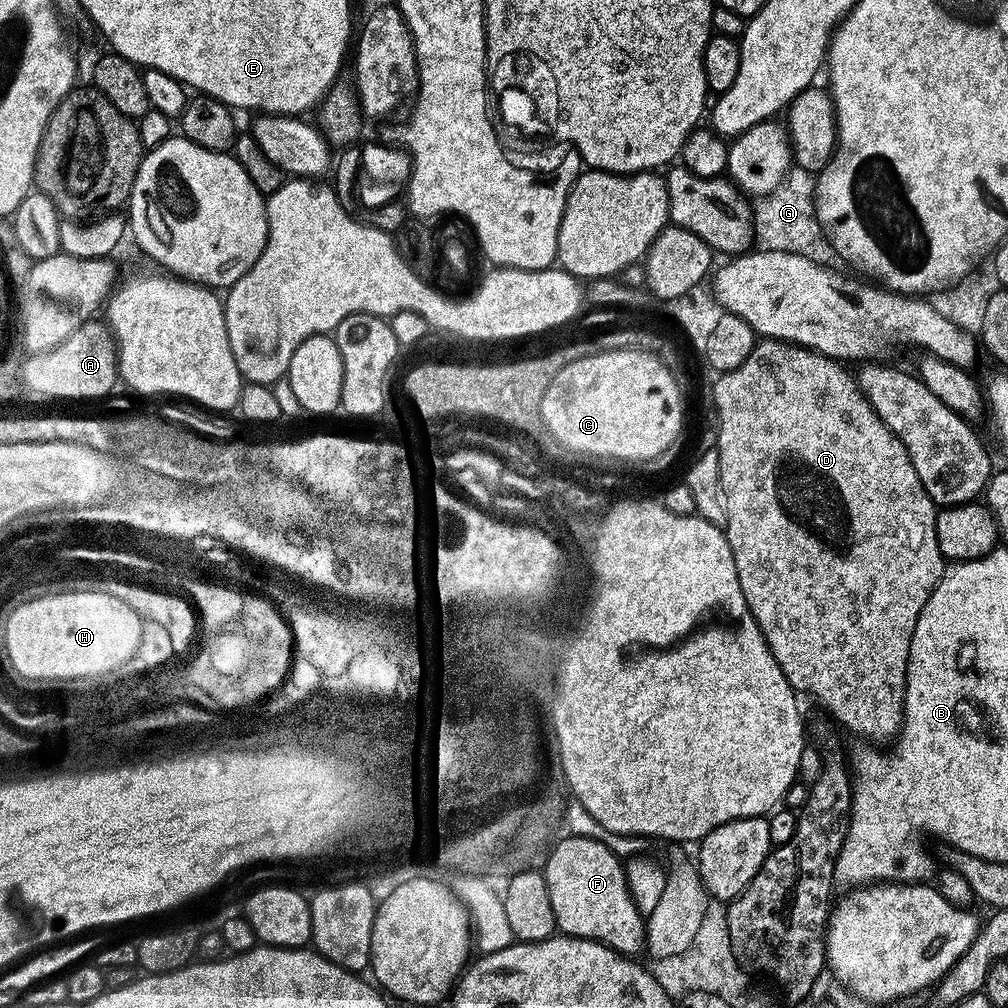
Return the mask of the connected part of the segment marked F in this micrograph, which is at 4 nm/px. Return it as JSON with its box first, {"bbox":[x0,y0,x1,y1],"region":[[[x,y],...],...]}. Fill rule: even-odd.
{"bbox":[542,834,645,958],"region":[[[586,834],[557,839],[542,869],[554,906],[556,927],[563,935],[597,940],[632,958],[645,947],[645,917],[628,888],[625,861],[600,840]]]}

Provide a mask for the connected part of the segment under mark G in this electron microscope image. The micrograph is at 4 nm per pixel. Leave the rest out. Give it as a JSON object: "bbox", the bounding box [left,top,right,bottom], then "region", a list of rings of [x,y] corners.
{"bbox":[753,166,841,269],"region":[[[799,166],[789,169],[782,183],[757,201],[753,211],[753,233],[771,252],[782,250],[783,253],[801,254],[815,264],[835,269],[841,258],[830,246],[816,218],[815,190],[815,177],[810,172]]]}

